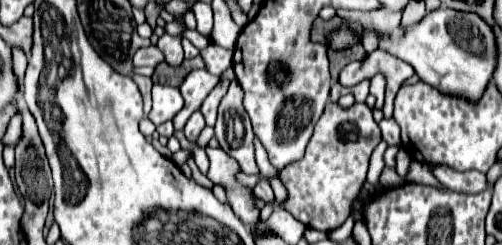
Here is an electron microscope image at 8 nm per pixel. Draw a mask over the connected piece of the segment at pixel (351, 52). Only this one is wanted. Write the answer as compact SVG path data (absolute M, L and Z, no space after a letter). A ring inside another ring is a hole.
M360 43L352 45L350 49L342 49L342 51L336 51L332 47L328 47L328 59L330 61L330 73L334 77L334 81L338 79L338 73L352 61L358 61L364 57L364 49Z

